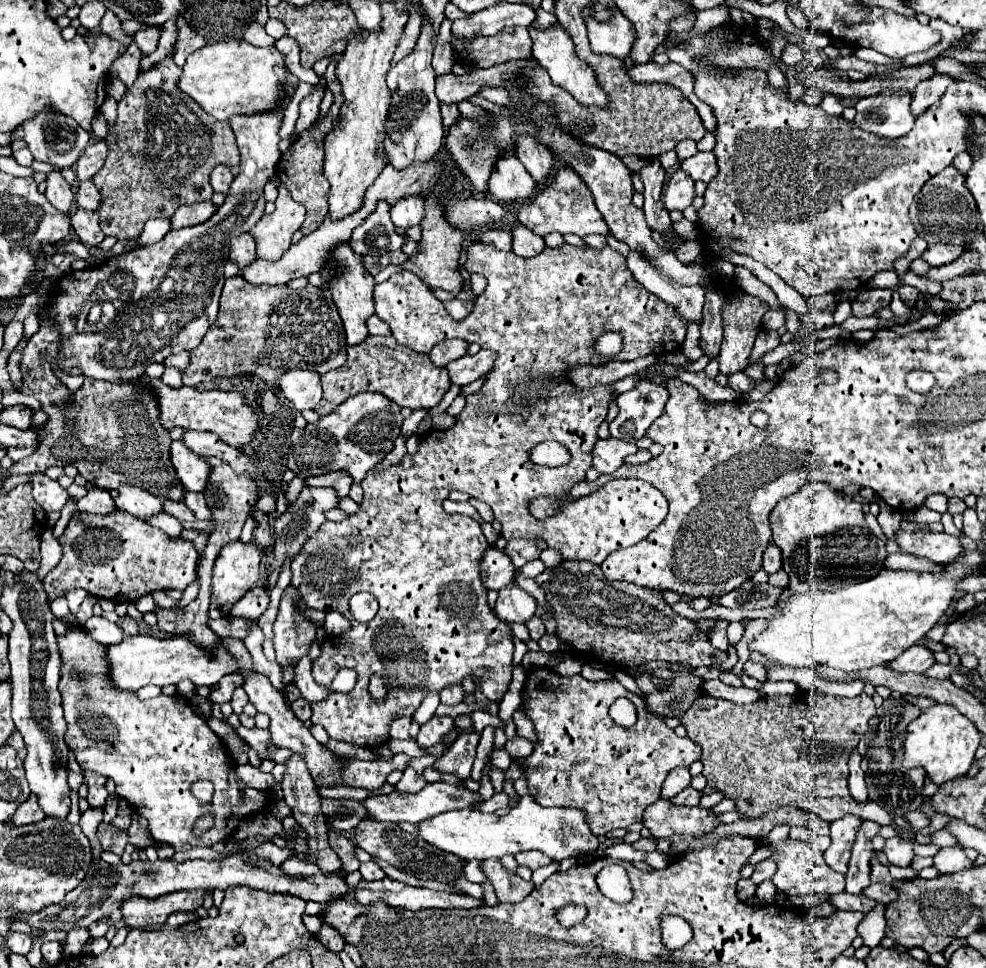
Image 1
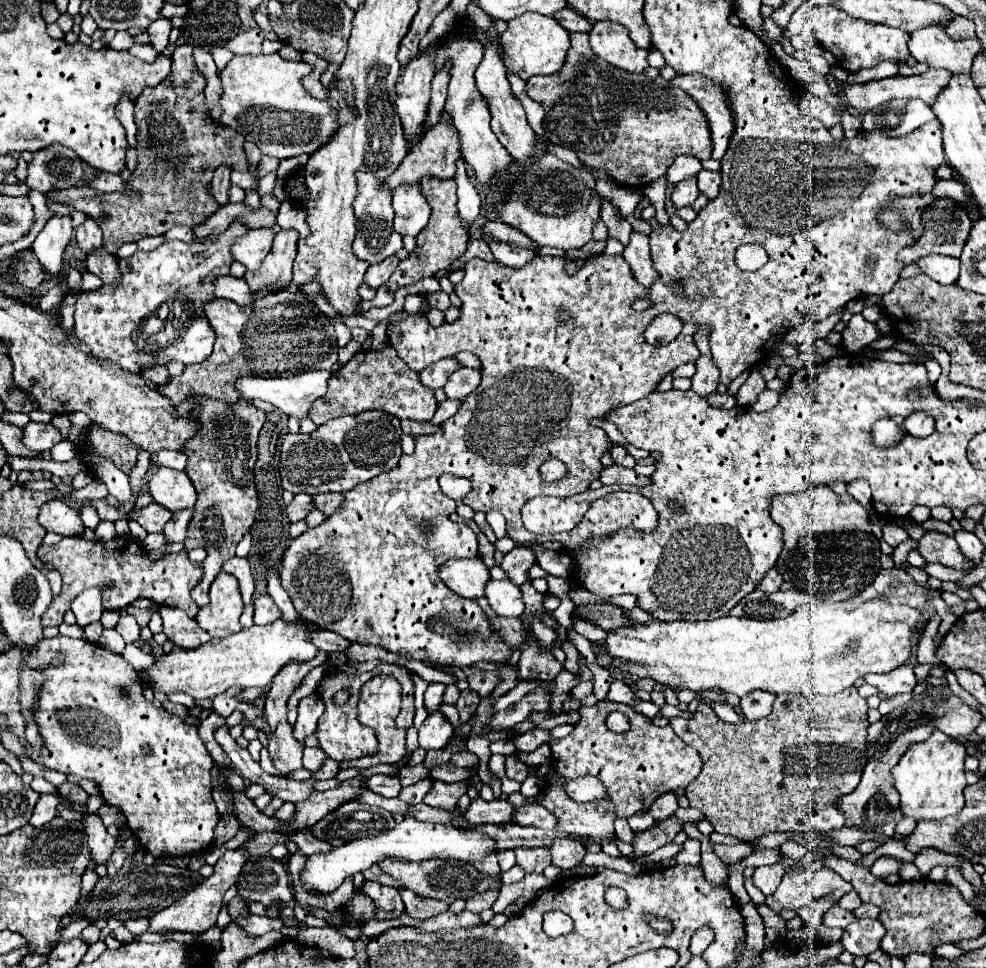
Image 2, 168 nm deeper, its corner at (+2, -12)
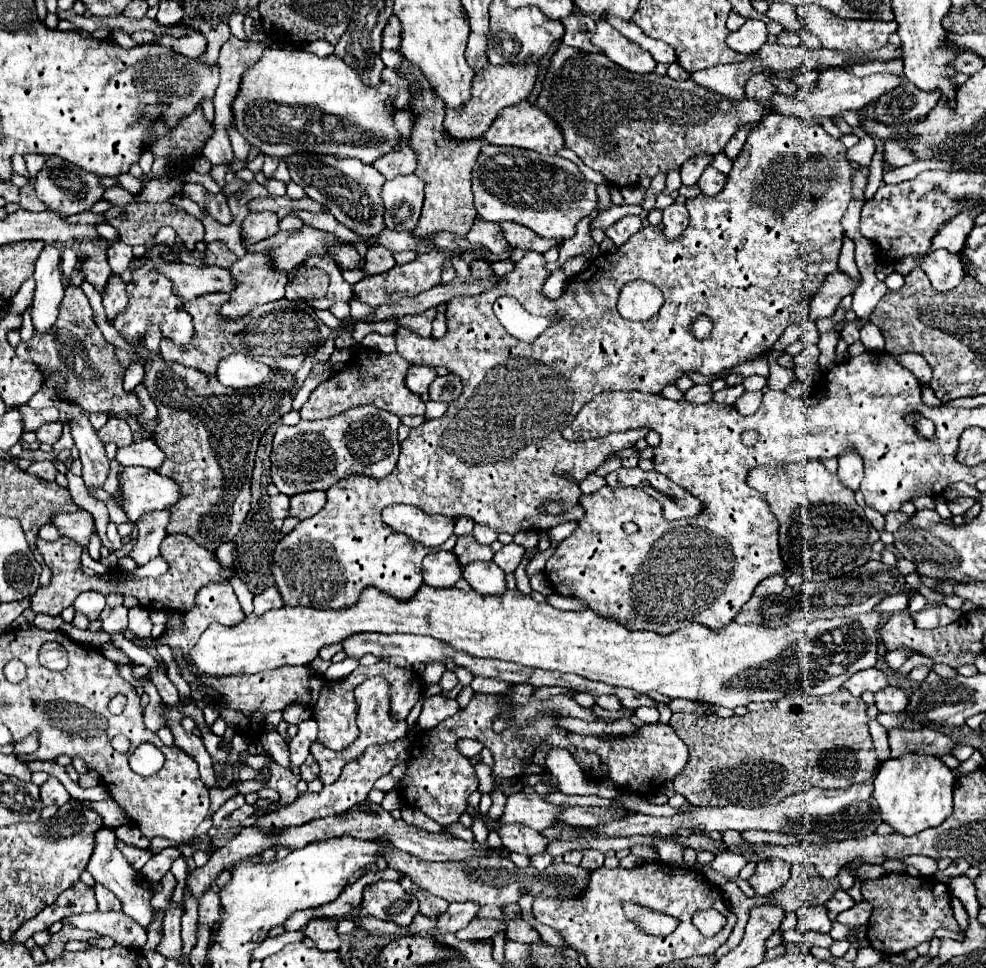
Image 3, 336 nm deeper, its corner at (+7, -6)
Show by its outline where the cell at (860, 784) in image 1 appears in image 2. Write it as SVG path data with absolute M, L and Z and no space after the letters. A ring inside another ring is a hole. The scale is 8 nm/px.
M851 890L849 894L845 894L841 900L839 900L839 906L843 906L845 910L855 910L861 906L861 898L859 894L855 894L855 890Z

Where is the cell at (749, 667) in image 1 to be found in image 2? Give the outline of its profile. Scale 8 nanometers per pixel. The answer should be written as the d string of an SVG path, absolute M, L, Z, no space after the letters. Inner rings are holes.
M753 690L751 694L741 698L741 708L743 708L743 716L747 720L759 720L763 716L767 716L773 708L775 702L775 694L767 692L767 690Z

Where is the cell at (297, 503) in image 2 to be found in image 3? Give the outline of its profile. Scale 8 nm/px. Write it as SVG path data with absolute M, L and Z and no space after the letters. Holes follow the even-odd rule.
M278 494L278 496L270 498L270 516L272 518L286 518L288 508L290 508L290 498L288 496Z

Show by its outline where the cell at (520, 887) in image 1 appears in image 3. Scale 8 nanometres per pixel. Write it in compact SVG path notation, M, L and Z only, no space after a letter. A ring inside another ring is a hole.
M460 902L460 904L450 904L448 912L438 916L438 932L440 934L456 934L458 930L466 928L470 924L470 920L476 916L478 912L478 904L470 904L470 902Z

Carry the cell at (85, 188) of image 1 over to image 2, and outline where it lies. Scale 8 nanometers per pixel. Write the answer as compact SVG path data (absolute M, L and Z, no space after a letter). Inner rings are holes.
M85 216L85 222L75 230L75 240L79 248L83 248L83 252L91 252L93 248L99 248L103 242L99 224L93 218Z

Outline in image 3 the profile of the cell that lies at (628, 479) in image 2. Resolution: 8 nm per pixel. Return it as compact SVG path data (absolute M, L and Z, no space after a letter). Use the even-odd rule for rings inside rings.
M618 468L616 472L610 472L606 476L606 482L612 488L618 488L618 486L620 488L626 488L626 486L642 488L644 492L648 492L650 496L660 500L660 504L664 508L664 516L668 520L696 516L702 512L702 502L696 496L692 496L690 492L686 492L684 488L674 484L670 478L666 478L654 470L644 472L640 468Z

